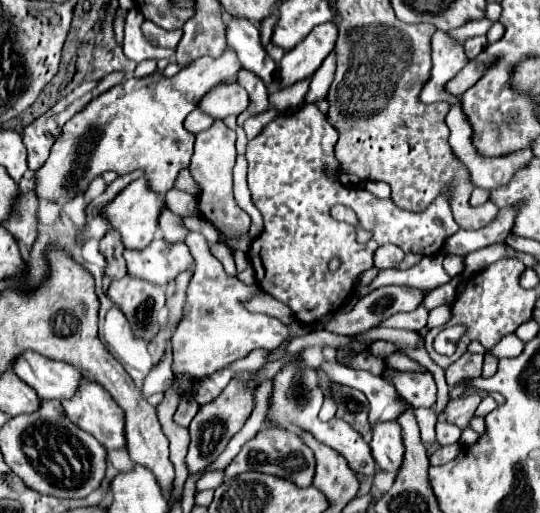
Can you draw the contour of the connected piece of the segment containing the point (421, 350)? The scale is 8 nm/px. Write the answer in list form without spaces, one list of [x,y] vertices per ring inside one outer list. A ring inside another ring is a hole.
[[[374,328],[368,332],[357,334],[358,341],[371,345],[376,340],[387,340],[395,343],[400,351],[426,367],[433,375],[437,386],[435,411],[440,416],[449,400],[449,386],[446,383],[445,371],[440,368],[427,353],[424,341],[418,332],[392,328]]]

